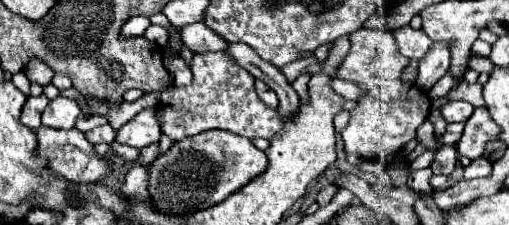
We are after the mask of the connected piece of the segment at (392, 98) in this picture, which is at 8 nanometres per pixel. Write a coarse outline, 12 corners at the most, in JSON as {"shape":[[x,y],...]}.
{"shape":[[391,31],[351,35],[339,77],[363,87],[341,131],[359,159],[397,155],[431,101],[401,83]]}

